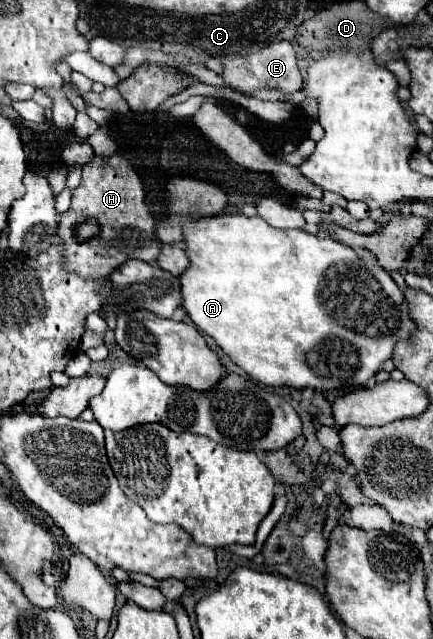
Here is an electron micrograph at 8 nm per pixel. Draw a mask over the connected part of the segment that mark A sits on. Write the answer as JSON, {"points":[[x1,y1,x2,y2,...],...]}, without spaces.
{"points":[[241,213,233,215,217,215,217,217,201,217,197,221,187,221,185,227,185,251,189,255,189,269,181,275,183,287,183,307,189,319,199,327,199,331,213,337,213,341,221,347,221,351,237,363,247,375,255,381,273,385,273,387,295,387,305,389,311,387,315,391,351,391,367,385,367,379,375,377,381,371,381,365,387,359,393,359,393,347,401,339,411,339,415,333,415,323,409,315,409,303,397,283,391,279,387,271,383,271,373,259,361,259,351,247,341,245,339,241,327,235,311,235,303,229,275,229,265,223,261,217,243,217]]}

